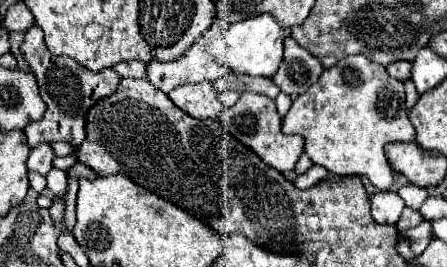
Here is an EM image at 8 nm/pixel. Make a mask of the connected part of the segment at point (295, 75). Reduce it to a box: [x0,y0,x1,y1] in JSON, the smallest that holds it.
[271,36,321,94]

